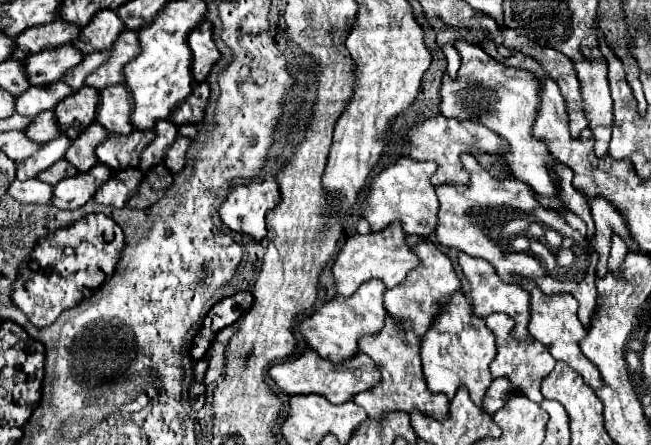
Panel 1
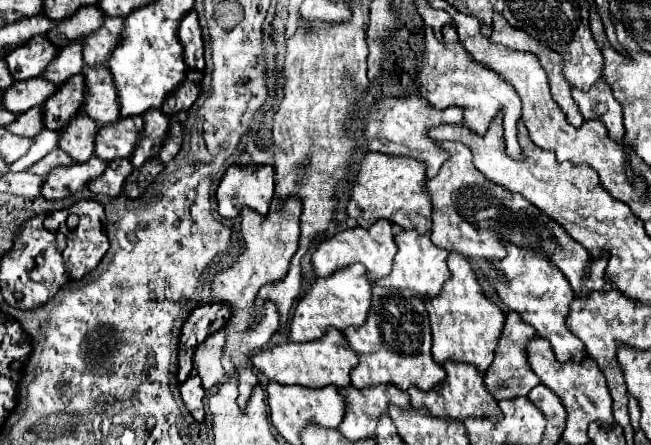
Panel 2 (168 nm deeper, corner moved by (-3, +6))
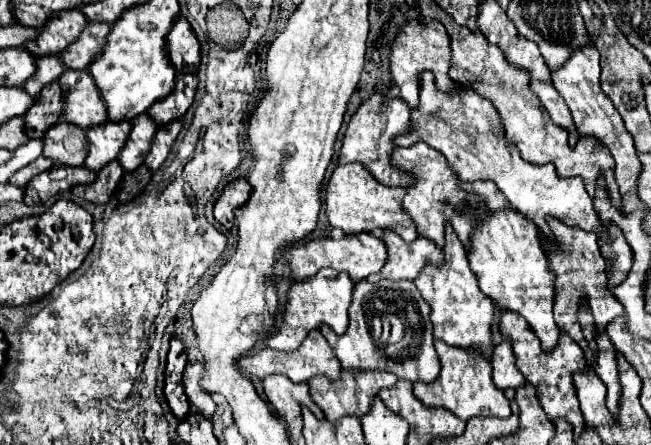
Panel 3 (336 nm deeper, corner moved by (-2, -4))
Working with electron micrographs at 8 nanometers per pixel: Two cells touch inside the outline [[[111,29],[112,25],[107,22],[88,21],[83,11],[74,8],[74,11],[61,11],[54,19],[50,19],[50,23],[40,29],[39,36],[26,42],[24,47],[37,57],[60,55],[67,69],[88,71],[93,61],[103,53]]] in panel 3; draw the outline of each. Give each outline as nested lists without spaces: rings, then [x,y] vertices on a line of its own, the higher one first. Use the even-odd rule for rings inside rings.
[[[80,9],[61,11],[40,29],[35,40],[26,42],[24,47],[37,57],[61,55],[61,52],[66,51],[86,31],[87,25],[88,18]]]
[[[88,21],[86,31],[66,51],[61,52],[60,58],[67,69],[88,71],[93,61],[103,53],[111,29],[112,25],[107,22]]]

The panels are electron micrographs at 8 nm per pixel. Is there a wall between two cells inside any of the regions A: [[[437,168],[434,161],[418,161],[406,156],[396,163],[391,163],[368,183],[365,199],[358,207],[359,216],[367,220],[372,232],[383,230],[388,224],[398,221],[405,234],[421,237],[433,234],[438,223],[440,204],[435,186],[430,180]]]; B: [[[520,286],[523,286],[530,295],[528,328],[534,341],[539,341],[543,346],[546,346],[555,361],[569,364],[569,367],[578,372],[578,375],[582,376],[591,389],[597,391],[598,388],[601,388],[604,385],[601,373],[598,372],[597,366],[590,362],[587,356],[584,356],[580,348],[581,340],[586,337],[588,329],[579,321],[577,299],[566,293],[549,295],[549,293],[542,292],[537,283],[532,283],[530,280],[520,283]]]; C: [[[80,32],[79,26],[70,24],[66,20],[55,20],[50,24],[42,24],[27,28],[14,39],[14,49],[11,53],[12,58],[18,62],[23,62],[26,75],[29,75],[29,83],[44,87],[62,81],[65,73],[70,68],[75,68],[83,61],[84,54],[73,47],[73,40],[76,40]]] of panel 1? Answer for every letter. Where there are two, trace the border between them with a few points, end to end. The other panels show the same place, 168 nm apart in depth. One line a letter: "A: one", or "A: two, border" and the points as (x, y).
A: one
B: one
C: two, border (70, 43), (34, 52), (23, 62)

